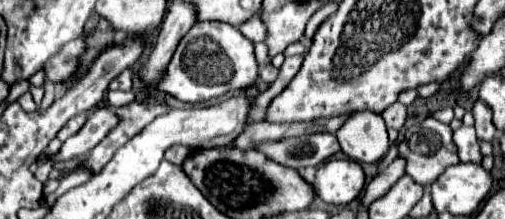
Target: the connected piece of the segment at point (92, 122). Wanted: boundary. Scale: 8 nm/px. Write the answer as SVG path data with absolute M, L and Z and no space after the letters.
M107 106L95 112L89 112L85 126L63 142L61 150L53 156L53 160L71 160L71 158L87 154L101 142L101 138L105 138L105 134L109 134L113 126L117 126L117 118L109 114Z

